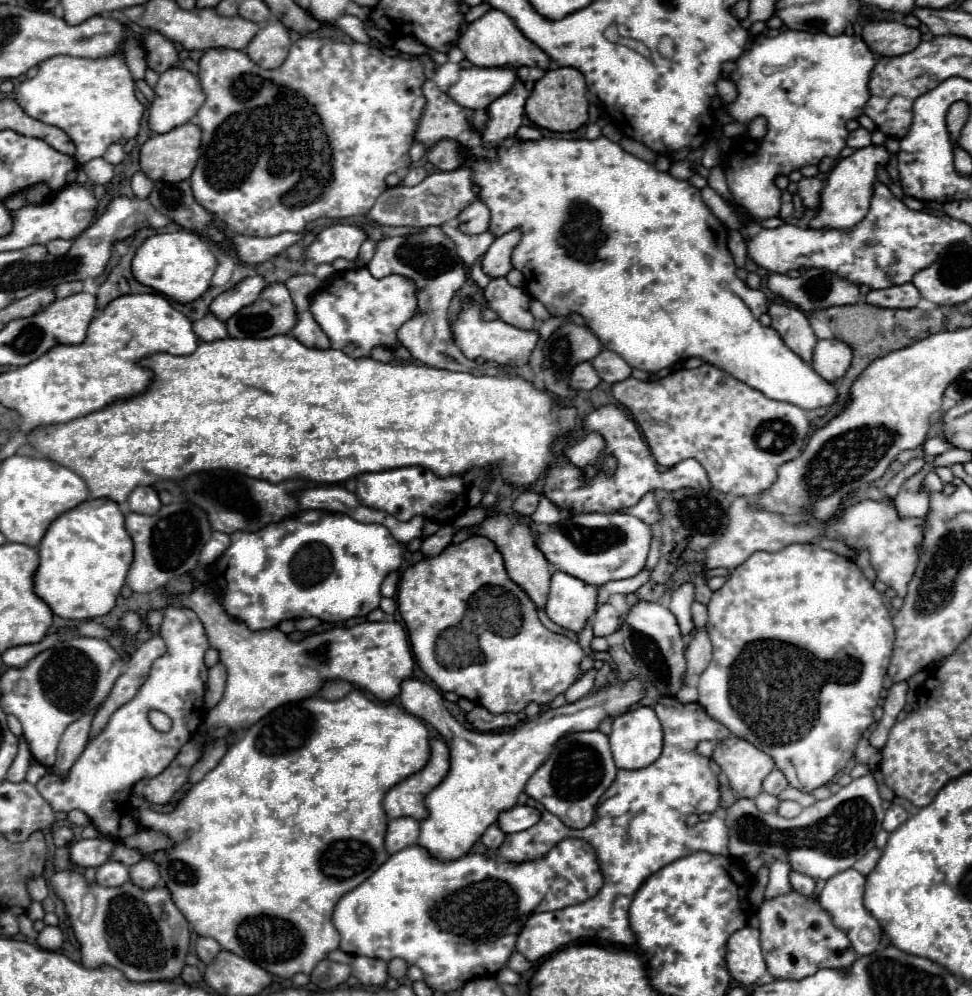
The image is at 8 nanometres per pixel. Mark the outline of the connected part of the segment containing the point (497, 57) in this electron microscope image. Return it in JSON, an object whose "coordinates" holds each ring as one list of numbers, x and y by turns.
{"coordinates":[[489,10,485,16,479,20,471,22,459,42,457,48,465,52,465,58,471,60,479,68,519,68,519,66,529,66,529,68,539,68,547,70,551,64,551,58,529,38,523,36,523,32,515,26,515,22,501,10]]}

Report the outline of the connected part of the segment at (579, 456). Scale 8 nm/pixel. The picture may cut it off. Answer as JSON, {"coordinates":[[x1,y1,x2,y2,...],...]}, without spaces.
{"coordinates":[[587,434,583,440,577,440,573,442,567,450,565,450,565,456,577,464,577,466,587,466,587,464,595,464,597,462,597,456,603,448,603,440,601,436,597,434]]}

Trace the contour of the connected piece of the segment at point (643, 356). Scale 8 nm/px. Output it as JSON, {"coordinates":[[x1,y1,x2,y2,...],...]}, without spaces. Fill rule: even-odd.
{"coordinates":[[427,80,423,84,423,96,425,96,427,102,425,102,425,108,423,108,423,114,421,114,421,120,419,120,419,126,415,130,415,138,413,140,425,144,427,150,431,146,435,146,435,142,445,140,445,138,457,142,459,150,465,154,465,160,463,160,461,168,469,168,471,170,471,184,479,186,479,198,487,204,487,208,491,212,489,230,497,238,503,236,505,232,515,230,515,228,521,230,521,240,513,248,513,254,511,254,513,268,517,268,525,276,525,280,529,280,529,282,525,282,527,292,533,298,537,298,553,316,563,316,565,318,571,312,581,314,587,320,587,324,593,330,593,334,601,340,603,348,611,350,611,352,617,352,631,368,639,368,639,370,647,370,647,372,659,372,661,368,667,368,671,364,685,362,687,358,699,356,705,362,715,364,721,370,727,370,733,378,749,384,751,388,763,392,769,398,791,402,791,404,797,404,799,408,805,408,805,410,819,408,819,406,831,406,835,402,837,390,829,382,821,380,821,376,817,376,817,372,813,372,813,368,809,364,805,364,797,354,793,354,783,344,783,340,777,336,777,332,773,332,773,328,765,328,765,326,759,324,757,318,767,312,769,298,761,290,753,290,743,280,737,278,735,272,736,265,729,248,727,248,727,228,723,228,723,224,709,212,709,208,701,200,699,190,693,188,687,180,675,180,671,174,659,172,653,164,649,164,649,162,645,162,645,160,641,160,641,158,625,152,619,144,607,140,605,136,599,136,597,140,563,140,563,138,519,140,519,138,513,136,513,138,505,138,499,146,487,146,483,142,483,130,485,130,485,124,489,120,485,110,467,110,467,108,461,108,445,92,441,92,435,86,435,82,431,82,431,80]]}

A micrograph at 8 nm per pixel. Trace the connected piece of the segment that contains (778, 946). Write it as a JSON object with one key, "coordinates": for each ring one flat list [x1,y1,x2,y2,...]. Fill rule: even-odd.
{"coordinates":[[791,892,775,900,765,900,759,906,757,916,765,964,773,978,803,980,823,968,849,972,859,958,845,932,833,924,831,914,825,912,817,900]]}

